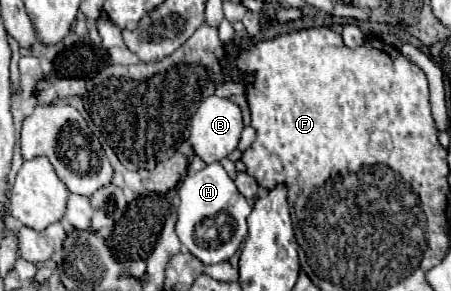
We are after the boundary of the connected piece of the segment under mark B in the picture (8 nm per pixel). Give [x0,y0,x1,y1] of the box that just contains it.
[189,95,243,163]

